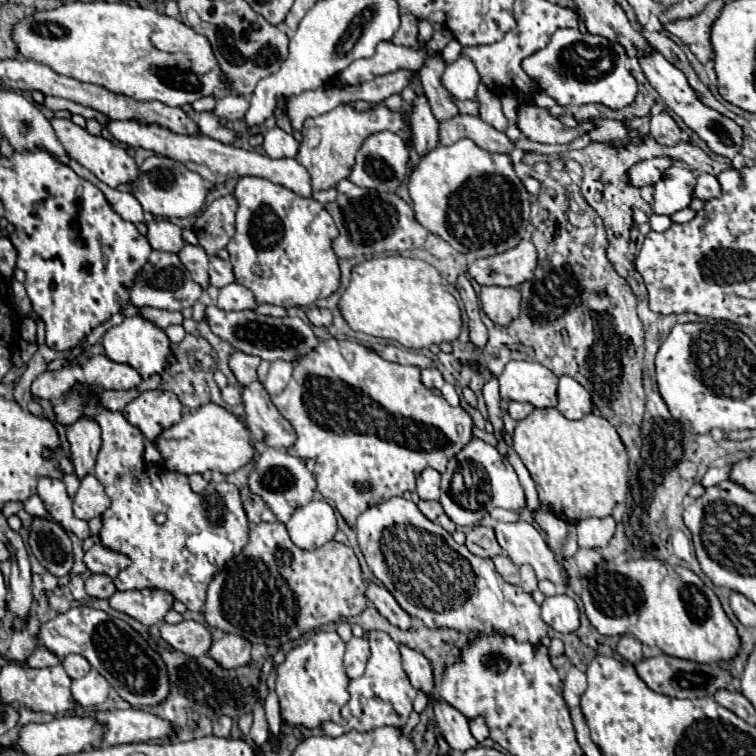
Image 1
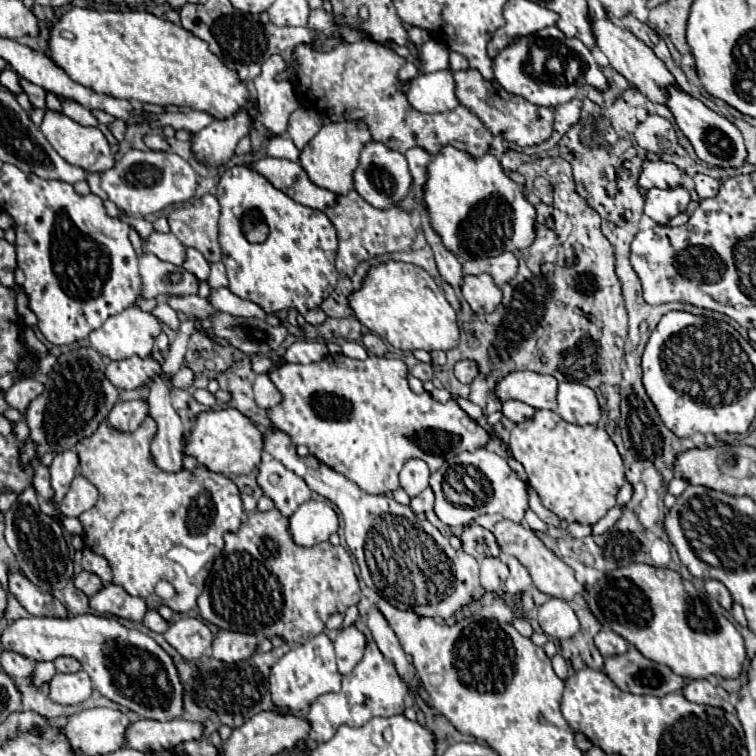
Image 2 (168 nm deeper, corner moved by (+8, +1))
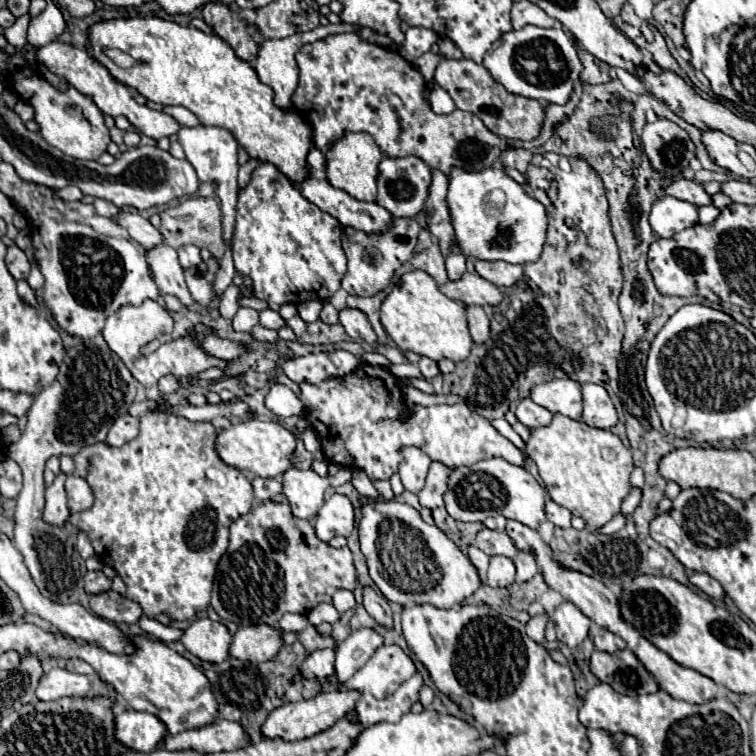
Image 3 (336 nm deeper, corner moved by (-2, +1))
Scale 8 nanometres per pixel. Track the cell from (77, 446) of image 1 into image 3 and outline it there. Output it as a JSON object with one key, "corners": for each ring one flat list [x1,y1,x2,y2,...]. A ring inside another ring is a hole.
{"corners":[[58,474,56,480,46,488,46,508,44,508,44,522,50,526,64,526,70,510,68,498,64,494,64,478,66,474]]}

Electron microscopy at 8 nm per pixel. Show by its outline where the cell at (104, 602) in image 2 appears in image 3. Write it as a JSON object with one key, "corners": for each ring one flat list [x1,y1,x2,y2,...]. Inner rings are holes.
{"corners":[[114,590,90,596,90,610,98,614,100,618,116,622,116,624,120,622,136,624,138,618,142,616,142,610,140,606,136,606,136,602,128,600,126,596,120,596]]}

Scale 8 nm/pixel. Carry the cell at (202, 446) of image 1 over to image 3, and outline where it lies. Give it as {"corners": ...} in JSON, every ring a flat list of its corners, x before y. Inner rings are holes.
{"corners":[[254,418,220,430,216,438,216,450,226,464,242,472,254,472,262,478,276,478,282,476,292,466,292,458,296,452,296,438,290,430,286,430,282,424,274,420]]}

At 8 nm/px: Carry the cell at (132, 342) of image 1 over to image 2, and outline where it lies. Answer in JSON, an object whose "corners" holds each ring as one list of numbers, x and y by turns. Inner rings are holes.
{"corners":[[126,308,124,312,110,316,98,330,94,330,90,334,88,340,90,340,92,348,98,350,102,354,102,358,106,358,106,360,124,360,124,358,130,358,130,356,146,358,146,356,152,354,154,338,160,332,162,332,160,322,152,314,142,312,138,308]]}

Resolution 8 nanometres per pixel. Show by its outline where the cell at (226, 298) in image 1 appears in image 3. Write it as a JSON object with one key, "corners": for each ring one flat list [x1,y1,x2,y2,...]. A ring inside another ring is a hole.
{"corners":[[264,310,264,312,260,312,260,324,264,326,264,328,272,328,272,330,280,330,286,322,284,322,284,318,276,312,276,310]]}

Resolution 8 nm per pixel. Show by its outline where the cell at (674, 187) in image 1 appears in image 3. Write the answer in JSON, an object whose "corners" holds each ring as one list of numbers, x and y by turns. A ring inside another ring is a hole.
{"corners":[[664,196,654,202,650,212,650,226,660,238,672,238,676,232,690,228,698,222,698,208,690,202]]}

